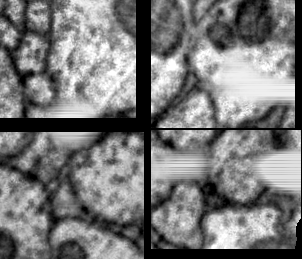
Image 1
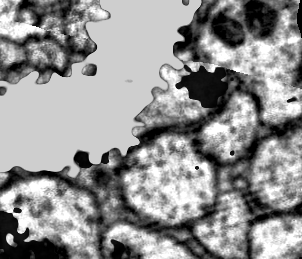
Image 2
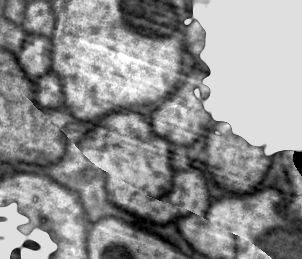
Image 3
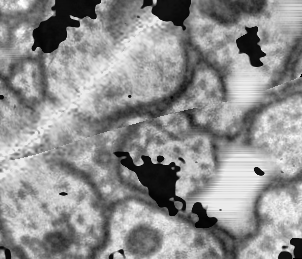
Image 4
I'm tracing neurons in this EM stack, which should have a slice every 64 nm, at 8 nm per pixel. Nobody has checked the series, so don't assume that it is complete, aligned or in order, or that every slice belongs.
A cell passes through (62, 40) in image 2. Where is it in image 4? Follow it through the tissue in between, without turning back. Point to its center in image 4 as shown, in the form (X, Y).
(0, 32)

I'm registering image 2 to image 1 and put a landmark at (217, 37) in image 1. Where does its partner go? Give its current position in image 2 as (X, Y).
(224, 31)

